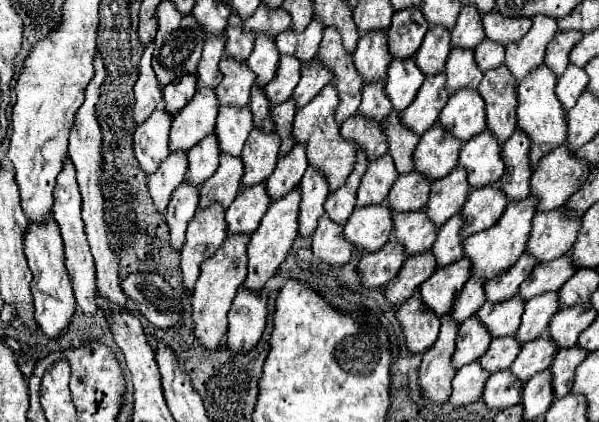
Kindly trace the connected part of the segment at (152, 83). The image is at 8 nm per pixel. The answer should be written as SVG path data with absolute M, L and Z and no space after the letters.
M148 44L140 60L138 80L134 84L134 96L136 96L134 122L136 124L142 124L142 120L146 120L154 112L154 108L162 102L162 88L158 88L158 80L150 66L152 52L154 52L154 44Z

